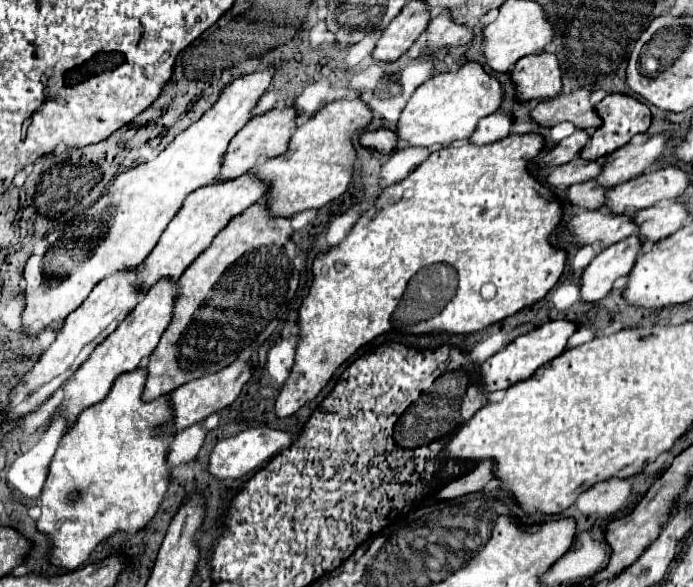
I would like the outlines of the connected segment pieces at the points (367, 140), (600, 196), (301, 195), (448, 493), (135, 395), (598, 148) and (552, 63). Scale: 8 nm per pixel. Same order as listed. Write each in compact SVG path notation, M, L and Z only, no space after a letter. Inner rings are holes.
M382 128L378 132L366 132L360 136L360 142L364 146L376 148L380 154L392 154L396 152L396 144L398 144L398 134L394 130Z
M588 180L588 182L582 182L582 184L570 186L568 194L566 194L566 200L572 202L572 204L582 206L584 210L594 210L594 208L600 208L606 202L606 192L608 190L610 188L604 188L596 180Z
M360 94L354 98L338 98L320 108L310 116L290 140L290 148L264 166L254 168L258 178L270 182L270 210L276 216L294 216L308 208L320 208L336 198L340 198L354 176L354 164L358 162L358 152L354 148L354 138L366 132L374 122L374 112Z
M492 460L480 462L472 474L460 478L456 482L450 482L436 494L436 498L438 500L456 500L469 493L479 492L488 481L494 478L492 468L494 468Z
M140 366L134 372L118 376L106 400L80 412L76 422L62 436L60 446L52 456L48 480L42 490L42 516L38 518L38 530L50 536L50 562L56 566L76 570L88 560L96 544L114 532L138 532L154 518L164 500L164 494L168 492L168 486L172 482L168 448L176 436L174 408L168 394L152 402L142 400L146 372L146 366Z
M608 94L596 106L598 106L598 114L602 116L604 124L594 130L594 134L590 138L590 144L586 144L586 148L580 152L580 156L588 158L588 160L596 160L600 156L606 156L610 152L618 150L622 144L628 144L636 134L646 132L652 124L650 108L642 102L638 102L634 96L628 96L628 94ZM626 130L630 130L630 132L626 132Z
M544 52L522 58L512 80L518 84L518 100L546 100L554 98L562 90L562 76L558 56Z

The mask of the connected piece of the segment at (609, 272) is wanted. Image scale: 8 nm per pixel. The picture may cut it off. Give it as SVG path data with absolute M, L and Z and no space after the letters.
M632 234L598 254L582 274L582 300L602 300L612 290L616 278L628 274L634 268L634 262L638 260L642 248L642 238L638 238L638 234Z

